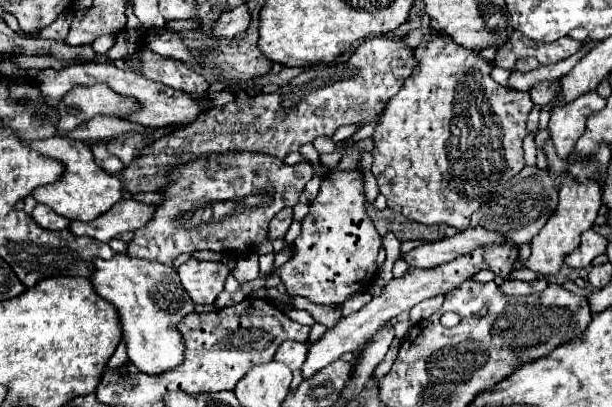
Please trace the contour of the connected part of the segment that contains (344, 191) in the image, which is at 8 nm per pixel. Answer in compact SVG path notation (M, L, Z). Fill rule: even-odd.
M330 171L322 181L316 199L310 203L310 213L302 221L302 233L294 241L292 259L288 259L276 273L280 275L290 295L302 295L310 299L312 303L320 303L320 305L342 305L350 295L366 291L372 285L374 275L378 271L376 257L378 257L380 245L382 245L382 237L374 229L372 219L366 215L366 209L364 209L362 173Z

